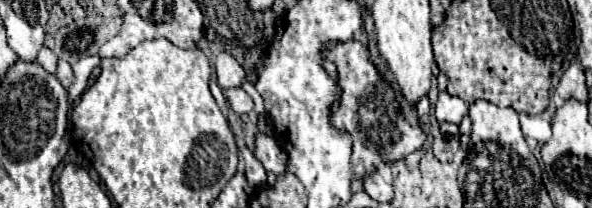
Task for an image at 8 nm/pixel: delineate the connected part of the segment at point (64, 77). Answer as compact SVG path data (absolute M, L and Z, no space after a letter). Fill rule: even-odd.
M59 60L57 64L57 78L61 80L61 84L65 84L65 88L69 88L69 84L73 82L73 70L65 60Z

